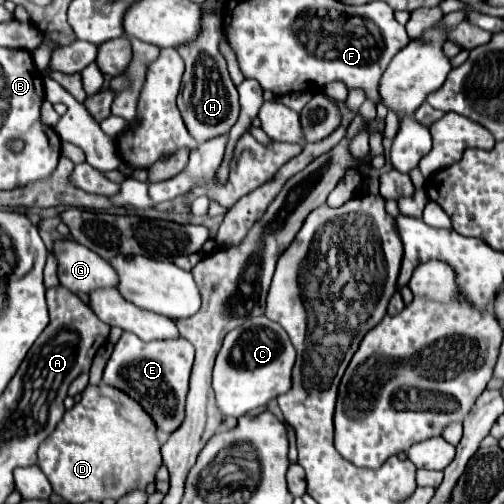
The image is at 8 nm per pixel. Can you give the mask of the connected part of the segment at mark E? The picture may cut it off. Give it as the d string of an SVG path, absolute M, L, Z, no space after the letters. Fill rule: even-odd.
M124 332L114 352L104 368L102 382L114 386L136 400L144 412L154 420L158 434L172 434L182 426L186 418L186 396L190 384L190 372L194 364L194 346L180 340L158 340L158 342L142 342L132 332Z

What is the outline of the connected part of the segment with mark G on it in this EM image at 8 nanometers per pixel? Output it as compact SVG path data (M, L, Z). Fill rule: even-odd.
M58 240L54 244L58 258L60 284L70 292L90 294L100 288L118 288L118 274L114 266L102 260L96 252L82 248L74 240Z

